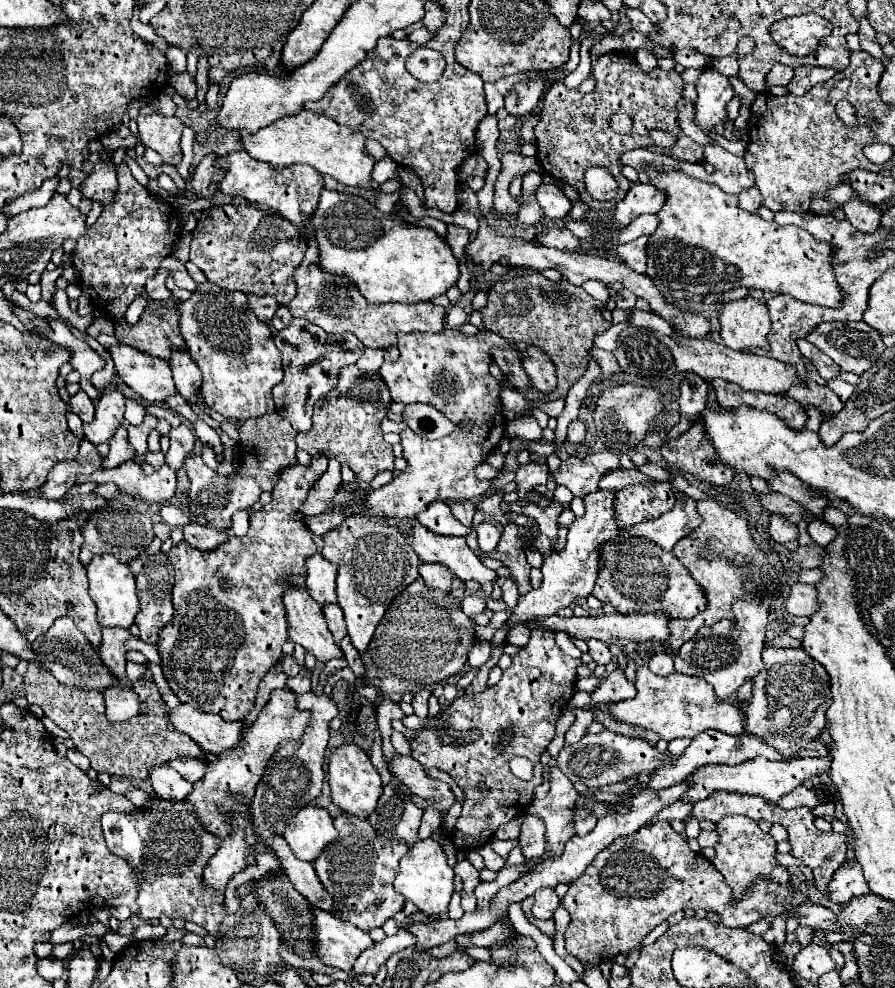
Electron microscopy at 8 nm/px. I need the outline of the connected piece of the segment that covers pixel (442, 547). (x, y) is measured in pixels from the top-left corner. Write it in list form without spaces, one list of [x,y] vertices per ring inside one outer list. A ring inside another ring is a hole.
[[[414,517],[408,519],[408,521],[402,521],[396,527],[400,527],[400,531],[406,535],[406,541],[412,545],[412,549],[422,559],[422,563],[442,563],[442,565],[446,565],[462,581],[470,581],[470,579],[474,579],[478,583],[494,583],[496,581],[496,577],[498,577],[496,571],[492,571],[492,569],[488,569],[488,567],[482,565],[480,557],[466,545],[464,537],[444,537],[444,535],[430,533]]]

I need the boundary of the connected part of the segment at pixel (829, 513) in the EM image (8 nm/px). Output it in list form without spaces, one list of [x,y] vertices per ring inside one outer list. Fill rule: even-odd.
[[[826,507],[824,515],[822,515],[822,521],[830,523],[830,525],[842,525],[846,521],[846,515],[838,509],[832,509],[832,507]]]

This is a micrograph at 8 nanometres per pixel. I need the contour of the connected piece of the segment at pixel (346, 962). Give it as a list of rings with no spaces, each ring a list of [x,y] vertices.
[[[312,907],[314,915],[314,955],[328,967],[352,971],[354,961],[364,949],[370,949],[374,941],[362,929],[348,921],[340,921],[328,911]]]

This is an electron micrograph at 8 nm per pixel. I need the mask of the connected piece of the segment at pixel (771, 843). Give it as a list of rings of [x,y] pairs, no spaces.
[[[726,817],[724,829],[716,831],[720,835],[720,843],[716,845],[716,857],[712,865],[724,875],[736,897],[744,897],[744,893],[752,889],[754,879],[758,877],[772,877],[772,881],[780,881],[780,885],[790,885],[790,873],[774,859],[776,841],[772,839],[772,835],[764,833],[756,825],[756,821],[752,821],[750,817]]]

